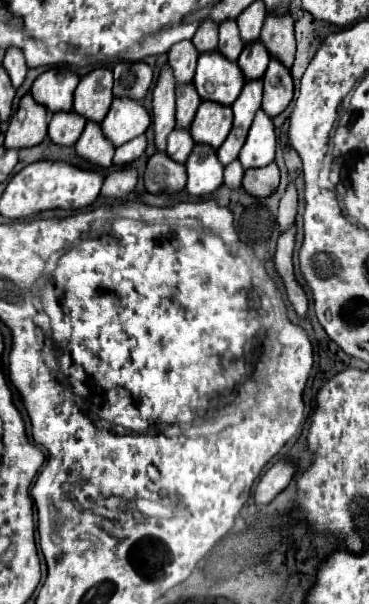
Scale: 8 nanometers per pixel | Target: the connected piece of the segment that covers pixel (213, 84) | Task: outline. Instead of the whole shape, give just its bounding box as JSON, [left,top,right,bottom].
[194,51,244,105]

